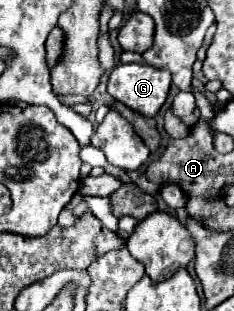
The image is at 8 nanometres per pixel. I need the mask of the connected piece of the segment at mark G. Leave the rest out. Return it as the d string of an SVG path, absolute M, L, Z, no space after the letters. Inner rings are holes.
M146 63L116 65L108 77L108 93L144 117L154 117L170 91L170 75Z

